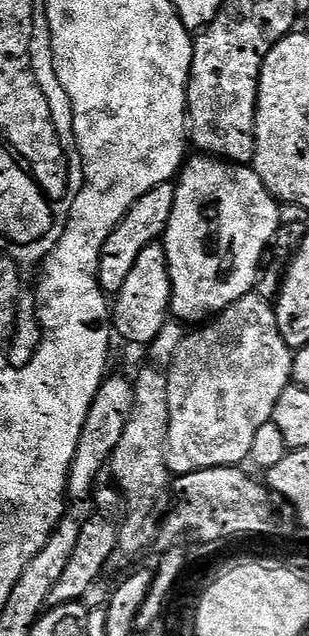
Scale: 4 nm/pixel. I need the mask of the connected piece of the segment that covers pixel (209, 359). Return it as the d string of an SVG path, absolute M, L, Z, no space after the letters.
M254 292L245 295L241 300L237 300L232 306L222 310L210 319L206 324L192 329L192 332L184 333L181 340L181 348L173 356L173 360L166 367L167 383L169 384L169 436L167 437L167 469L172 475L188 474L197 472L205 468L221 468L222 466L242 467L250 459L253 439L257 428L261 424L270 422L273 416L273 408L277 408L277 400L281 397L281 392L285 392L287 386L292 385L291 369L293 368L293 351L290 346L281 340L281 332L277 324L274 305L268 299L263 298Z

